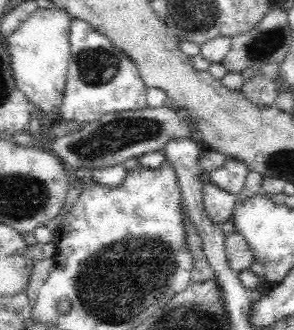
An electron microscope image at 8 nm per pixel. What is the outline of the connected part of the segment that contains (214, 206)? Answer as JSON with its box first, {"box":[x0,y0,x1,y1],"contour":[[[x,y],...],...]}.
{"box":[204,180,236,224],"contour":[[[210,180],[204,182],[204,210],[206,214],[216,222],[216,224],[224,224],[234,216],[234,206],[236,206],[236,194],[230,194],[226,190],[222,190],[220,186],[212,184]]]}

